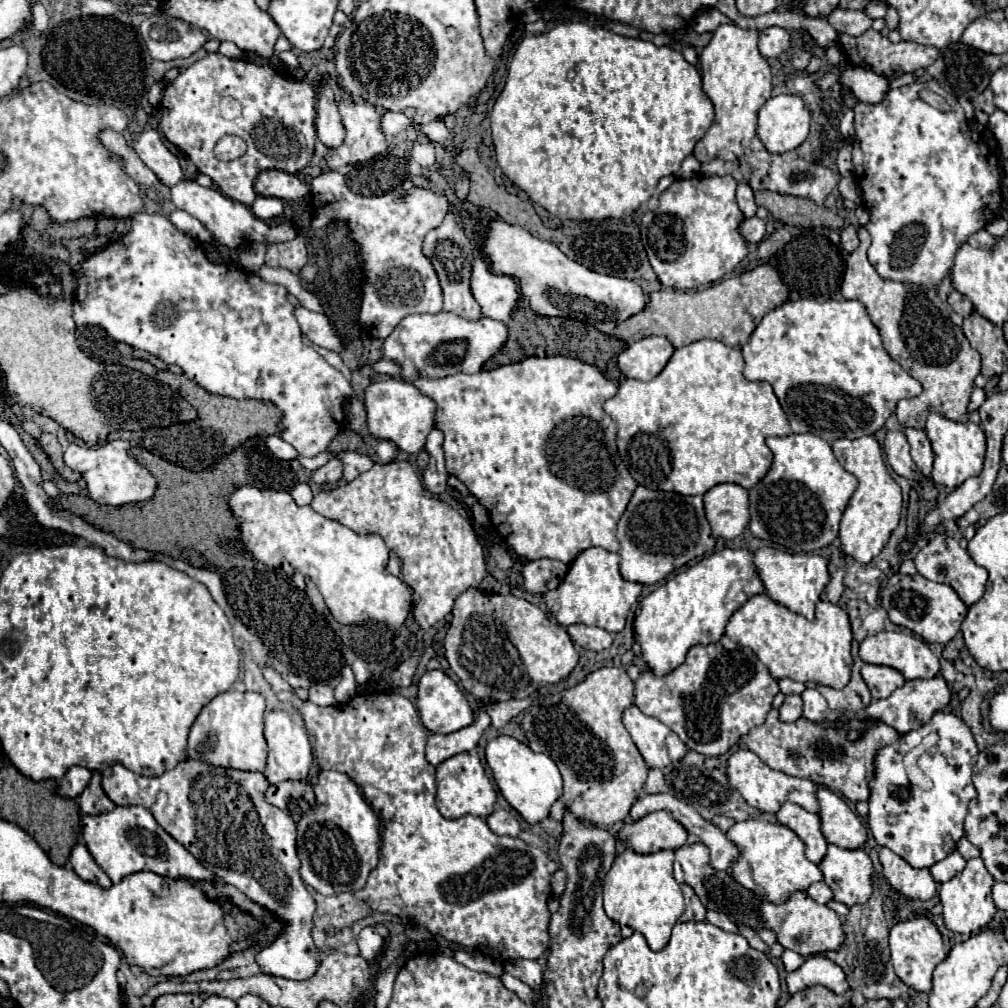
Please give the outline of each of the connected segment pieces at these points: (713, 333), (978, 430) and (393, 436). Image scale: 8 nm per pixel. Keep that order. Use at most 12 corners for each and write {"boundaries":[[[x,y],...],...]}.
{"boundaries":[[[770,264],[682,292],[664,288],[620,322],[628,344],[666,336],[744,346],[788,302]],[[930,414],[932,480],[954,490],[982,472],[982,426]],[[404,380],[364,390],[368,434],[418,454],[436,406]]]}

